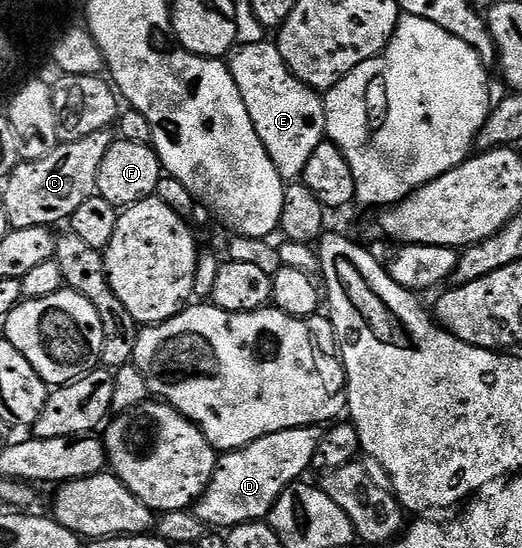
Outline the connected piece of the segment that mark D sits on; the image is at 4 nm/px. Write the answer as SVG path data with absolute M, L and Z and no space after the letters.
M309 427L306 429L287 429L266 435L254 443L250 443L244 449L234 449L225 452L217 460L216 470L206 487L206 491L197 499L194 512L197 519L206 527L216 531L227 531L233 525L246 521L263 521L269 511L274 507L278 495L286 487L296 484L305 476L304 472L311 467L312 461L317 460L322 433L319 428Z

